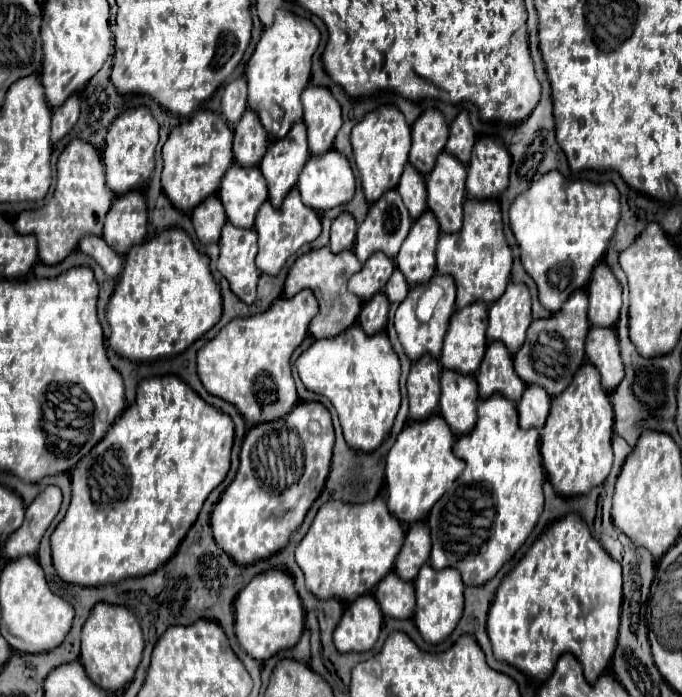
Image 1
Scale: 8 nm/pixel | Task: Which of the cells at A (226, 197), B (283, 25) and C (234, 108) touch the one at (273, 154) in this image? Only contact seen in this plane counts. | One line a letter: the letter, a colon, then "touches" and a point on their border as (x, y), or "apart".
A: touches (264, 179)
B: touches (287, 133)
C: apart

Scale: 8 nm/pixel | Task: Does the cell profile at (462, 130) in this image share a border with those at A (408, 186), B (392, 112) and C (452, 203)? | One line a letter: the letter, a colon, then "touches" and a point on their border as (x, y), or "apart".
A: apart
B: apart
C: touches (454, 157)

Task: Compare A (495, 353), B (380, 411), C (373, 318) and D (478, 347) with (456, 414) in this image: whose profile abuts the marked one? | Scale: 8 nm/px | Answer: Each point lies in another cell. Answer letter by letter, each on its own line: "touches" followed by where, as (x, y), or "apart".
A: touches (477, 386)
B: apart
C: apart
D: touches (459, 371)

